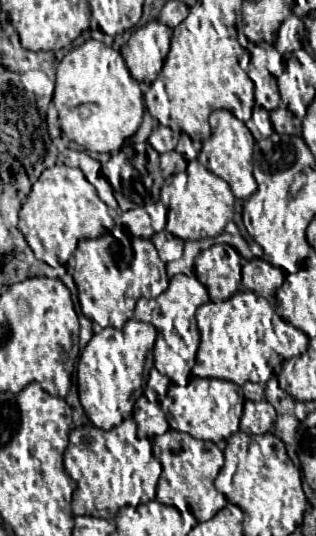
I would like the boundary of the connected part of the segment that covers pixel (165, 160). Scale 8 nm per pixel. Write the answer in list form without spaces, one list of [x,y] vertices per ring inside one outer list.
[[[168,151],[160,155],[160,168],[163,177],[170,177],[174,173],[186,171],[186,159],[176,151]]]

